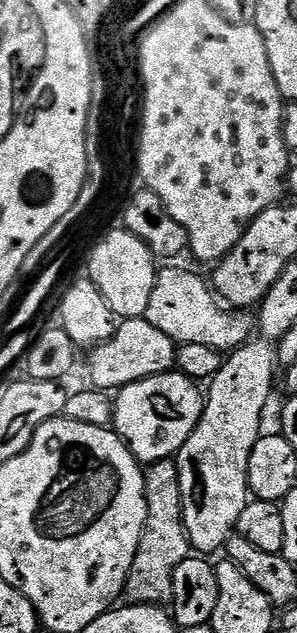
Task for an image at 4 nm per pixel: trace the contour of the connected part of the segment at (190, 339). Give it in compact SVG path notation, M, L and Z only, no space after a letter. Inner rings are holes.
M164 265L157 270L154 293L150 293L150 305L144 314L150 325L154 325L154 329L162 329L162 333L177 345L210 345L210 349L221 353L231 353L249 342L254 331L253 316L251 319L248 316L251 314L243 310L229 309L205 280L204 284L194 272L183 271L176 266L180 265Z

